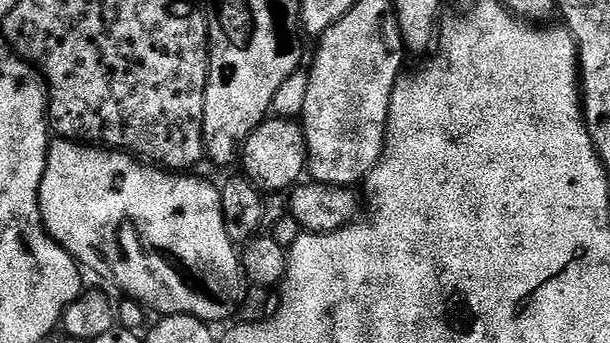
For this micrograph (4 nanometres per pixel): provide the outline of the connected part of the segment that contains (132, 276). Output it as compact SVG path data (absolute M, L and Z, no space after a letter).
M55 138L46 154L46 168L38 194L38 208L42 214L42 225L47 235L59 243L83 268L94 266L102 275L111 275L118 282L118 287L126 295L131 295L138 303L159 311L159 316L191 315L202 323L215 325L225 319L235 318L236 312L242 306L242 296L248 290L247 280L242 270L242 260L239 248L226 232L224 213L221 211L221 193L217 186L206 179L197 179L194 173L171 173L153 165L139 161L135 156L117 149L103 149L98 145L87 145L73 139Z

